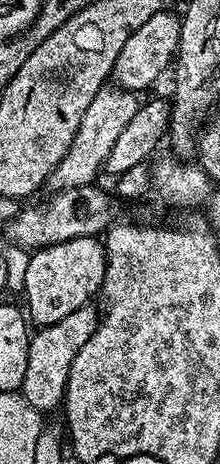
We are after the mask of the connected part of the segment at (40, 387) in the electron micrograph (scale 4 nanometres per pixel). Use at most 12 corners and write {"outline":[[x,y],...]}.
{"outline":[[93,304],[31,336],[21,394],[39,413],[66,400],[96,331]]}

